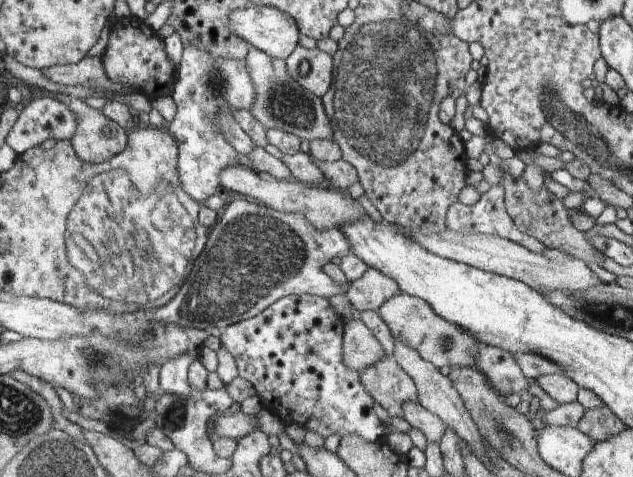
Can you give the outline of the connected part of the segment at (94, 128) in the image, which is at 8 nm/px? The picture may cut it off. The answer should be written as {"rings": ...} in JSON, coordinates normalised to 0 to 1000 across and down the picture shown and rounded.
{"rings":[[[92,195],[90,205],[122,241],[122,277],[111,296],[130,335],[137,342],[163,342],[201,310],[199,277],[161,231],[103,195]]]}

